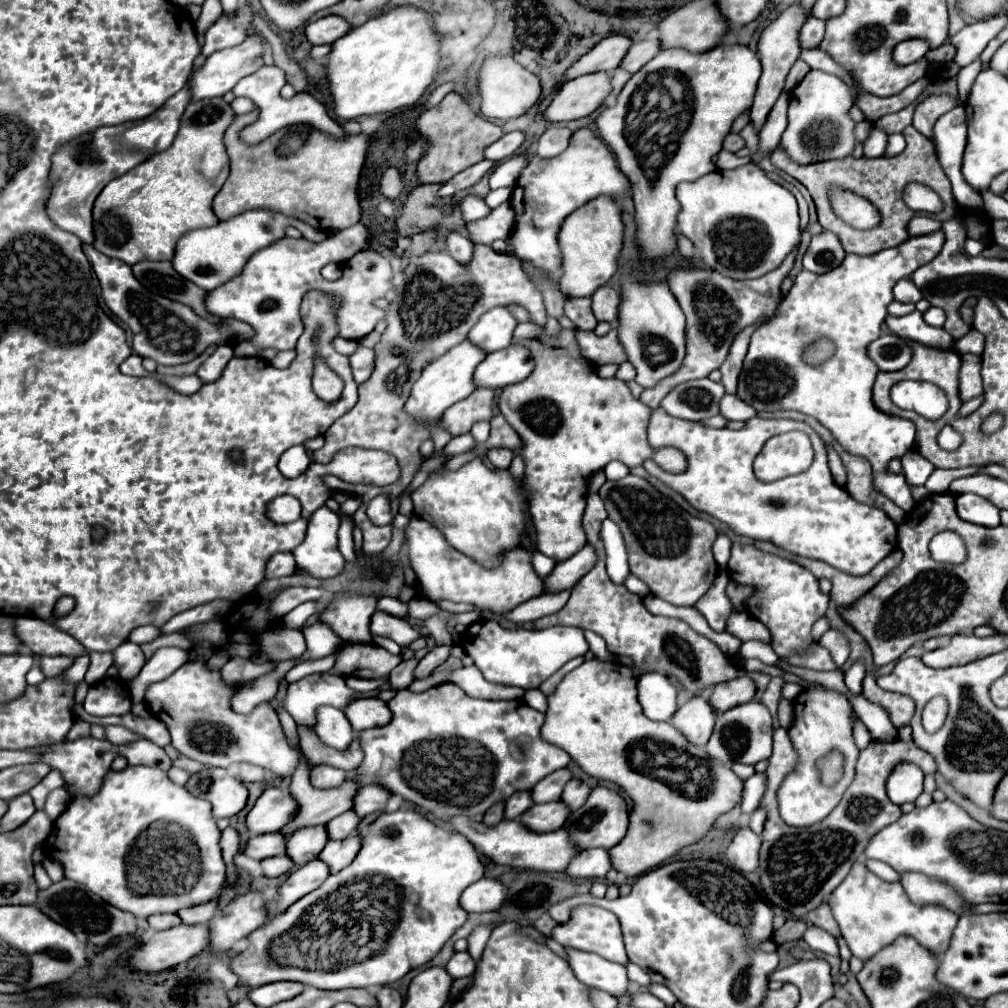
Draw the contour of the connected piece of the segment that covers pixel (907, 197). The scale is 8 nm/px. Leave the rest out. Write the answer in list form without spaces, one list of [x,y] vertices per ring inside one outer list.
[[[908,184],[904,190],[904,202],[916,212],[938,212],[938,196],[932,196],[932,190],[924,184]]]

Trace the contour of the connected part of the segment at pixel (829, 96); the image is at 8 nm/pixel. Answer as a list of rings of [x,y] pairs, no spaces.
[[[810,70],[804,76],[802,84],[798,84],[790,92],[788,128],[780,142],[782,150],[786,150],[786,154],[796,164],[814,164],[814,162],[852,156],[858,144],[854,136],[856,122],[848,118],[852,106],[854,106],[854,98],[844,80],[820,70]]]

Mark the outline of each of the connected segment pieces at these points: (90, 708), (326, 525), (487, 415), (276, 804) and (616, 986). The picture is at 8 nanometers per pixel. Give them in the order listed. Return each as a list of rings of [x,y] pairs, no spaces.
[[[104,678],[88,688],[84,710],[94,716],[128,714],[132,710],[130,690],[122,678]]]
[[[322,506],[318,508],[310,518],[308,518],[308,528],[306,528],[306,538],[304,542],[292,552],[294,558],[296,558],[296,564],[310,576],[314,578],[332,578],[332,576],[338,576],[342,572],[342,566],[344,566],[344,558],[338,550],[338,538],[336,538],[336,532],[338,532],[338,526],[340,526],[340,516],[336,512],[332,512],[330,508]]]
[[[476,388],[472,396],[454,404],[440,416],[440,426],[452,436],[458,436],[470,432],[470,428],[480,420],[490,422],[494,416],[494,398],[496,390]]]
[[[266,788],[262,796],[256,800],[254,808],[250,810],[246,824],[252,834],[266,834],[266,832],[278,832],[284,826],[288,826],[296,816],[298,804],[292,798],[292,794],[280,788]]]
[[[566,948],[566,956],[568,956],[568,964],[574,970],[576,978],[584,982],[586,986],[604,990],[612,996],[626,994],[628,976],[622,964],[616,964],[598,954],[580,952],[574,948]]]

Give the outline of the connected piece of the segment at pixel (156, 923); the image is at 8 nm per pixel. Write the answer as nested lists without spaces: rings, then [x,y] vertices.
[[[156,914],[156,916],[150,916],[148,918],[148,924],[156,930],[166,930],[166,928],[172,928],[172,926],[178,926],[182,920],[178,914]]]

